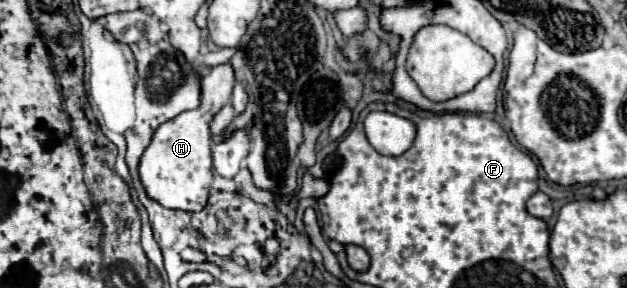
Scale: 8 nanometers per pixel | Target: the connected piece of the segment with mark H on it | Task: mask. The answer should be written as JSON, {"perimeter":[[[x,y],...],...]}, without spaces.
{"perimeter":[[[230,64],[214,66],[206,76],[202,76],[202,104],[192,114],[178,114],[176,118],[162,124],[150,146],[140,160],[140,178],[148,196],[166,208],[200,212],[206,206],[208,190],[214,178],[212,172],[212,132],[210,122],[216,112],[220,112],[234,88],[234,70]]]}

